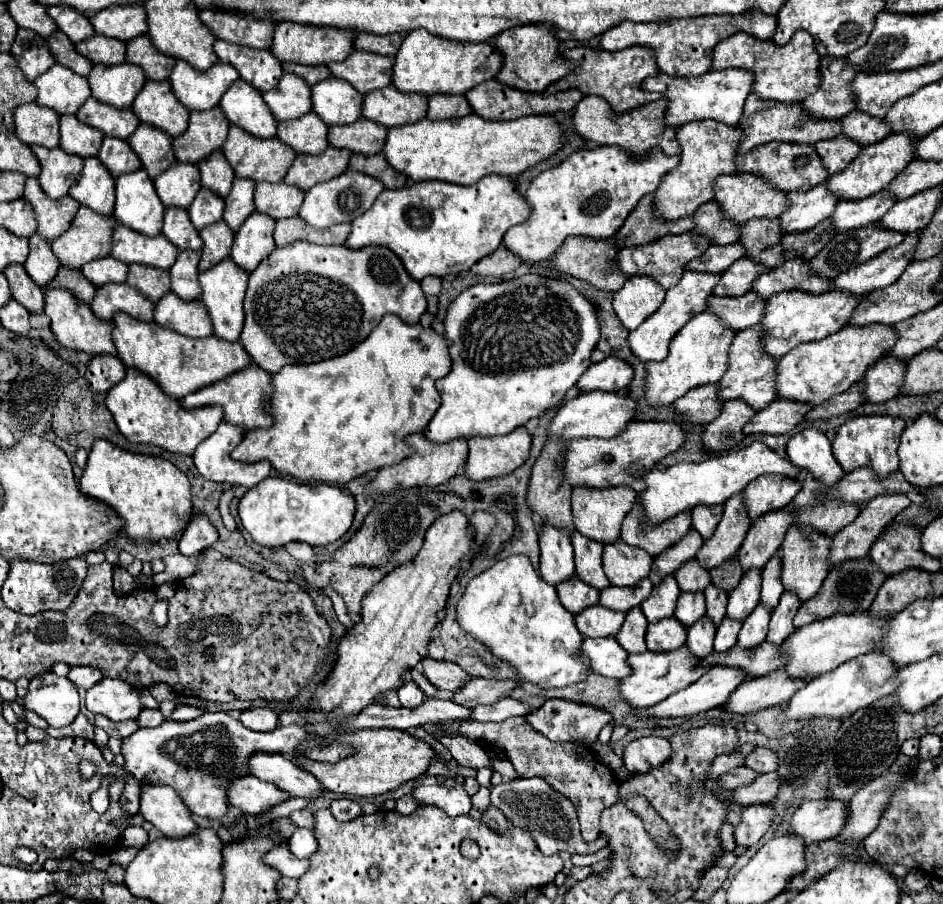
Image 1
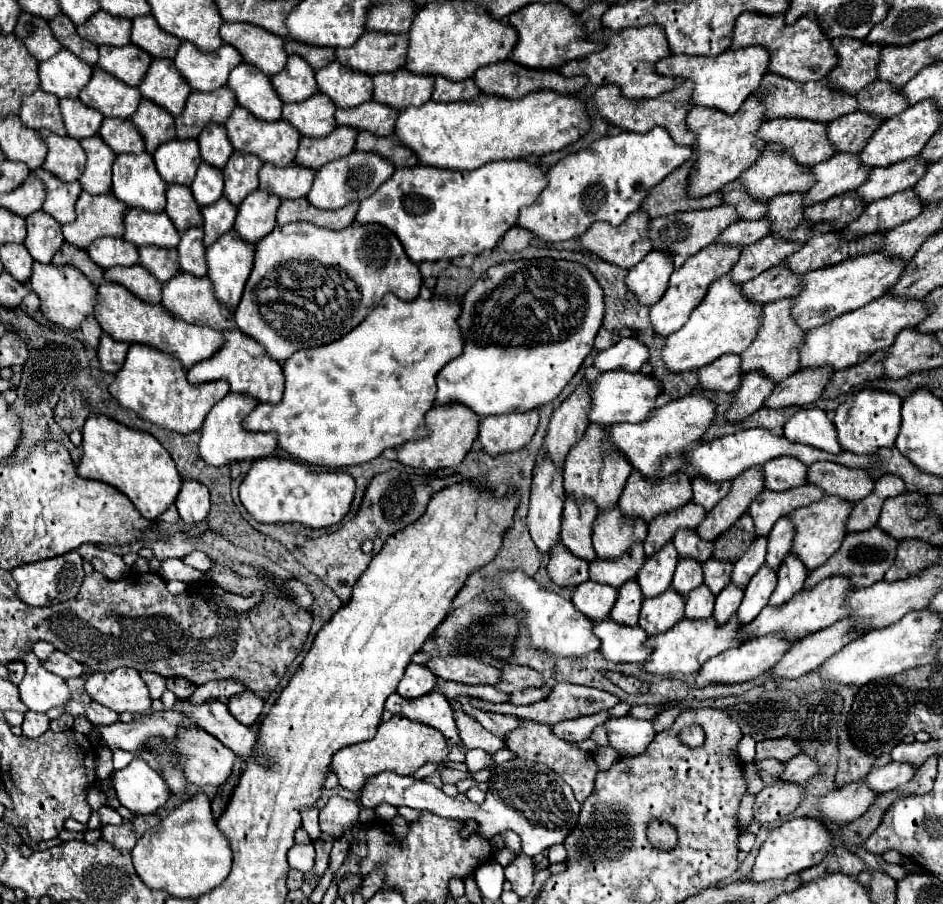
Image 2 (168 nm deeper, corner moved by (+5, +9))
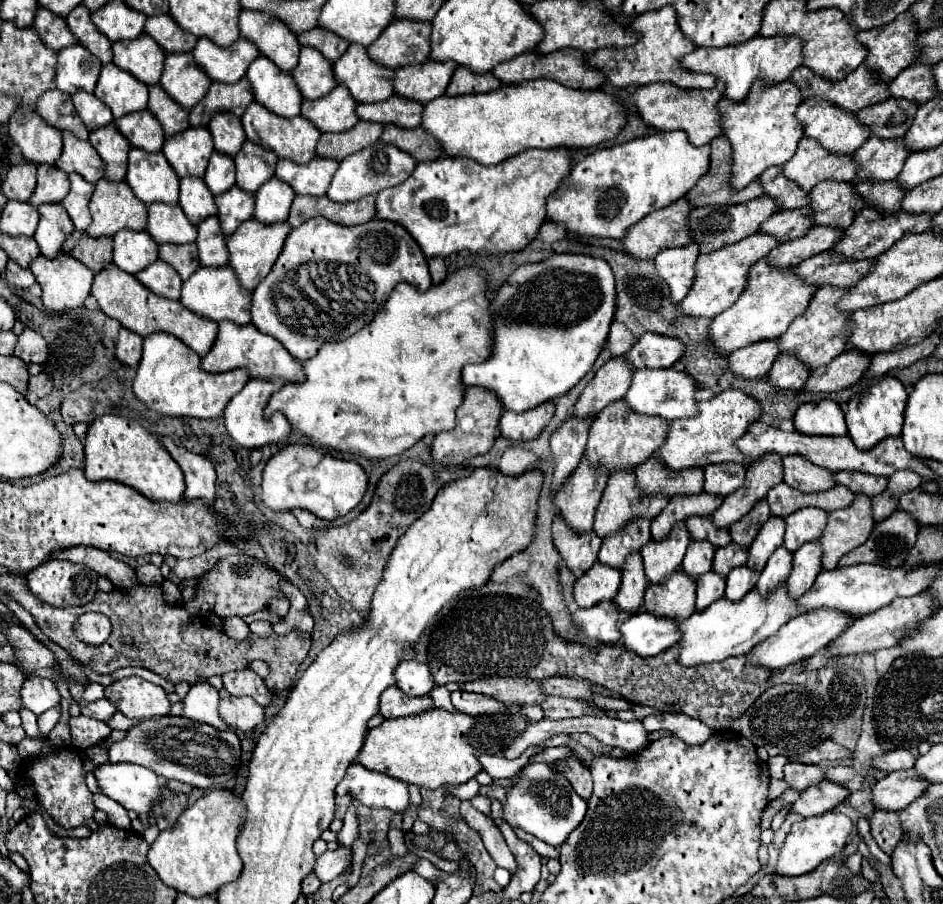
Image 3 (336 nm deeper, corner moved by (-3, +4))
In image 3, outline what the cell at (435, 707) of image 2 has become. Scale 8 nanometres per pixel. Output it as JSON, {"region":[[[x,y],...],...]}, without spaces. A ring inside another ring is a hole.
{"region":[[[387,688],[387,692],[383,692],[381,696],[381,706],[379,712],[385,718],[405,718],[405,716],[415,716],[427,710],[433,710],[433,700],[429,696],[421,696],[421,698],[409,698],[403,696],[403,692],[399,692],[399,688]]]}

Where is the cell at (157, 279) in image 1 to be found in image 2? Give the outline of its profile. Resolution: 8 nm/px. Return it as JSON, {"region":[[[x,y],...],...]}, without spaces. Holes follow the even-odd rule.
{"region":[[[141,247],[139,265],[147,267],[161,283],[167,283],[179,271],[179,257],[175,269],[175,249],[163,251],[161,247]]]}

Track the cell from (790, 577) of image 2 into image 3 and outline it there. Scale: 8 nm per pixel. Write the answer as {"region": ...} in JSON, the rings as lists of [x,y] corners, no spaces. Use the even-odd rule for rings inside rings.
{"region":[[[819,542],[803,544],[803,548],[799,548],[799,552],[793,554],[793,570],[787,580],[789,598],[797,600],[799,596],[803,596],[803,592],[807,592],[813,586],[817,574],[823,570],[819,556]]]}

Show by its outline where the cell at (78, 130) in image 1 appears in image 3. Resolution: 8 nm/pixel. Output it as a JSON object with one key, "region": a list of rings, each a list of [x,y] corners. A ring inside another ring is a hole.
{"region":[[[77,92],[73,96],[73,106],[89,132],[113,122],[111,110],[89,92]]]}

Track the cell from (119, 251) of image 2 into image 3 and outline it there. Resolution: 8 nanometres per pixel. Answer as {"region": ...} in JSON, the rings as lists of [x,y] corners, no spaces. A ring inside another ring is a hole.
{"region":[[[123,230],[113,236],[113,264],[129,274],[137,274],[157,260],[157,244],[147,240],[147,232]]]}

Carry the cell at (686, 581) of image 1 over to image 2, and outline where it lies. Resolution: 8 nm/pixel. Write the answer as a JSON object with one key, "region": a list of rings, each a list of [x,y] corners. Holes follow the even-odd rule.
{"region":[[[679,531],[673,539],[679,557],[691,557],[699,563],[705,563],[713,553],[713,541],[697,537],[697,531]]]}

